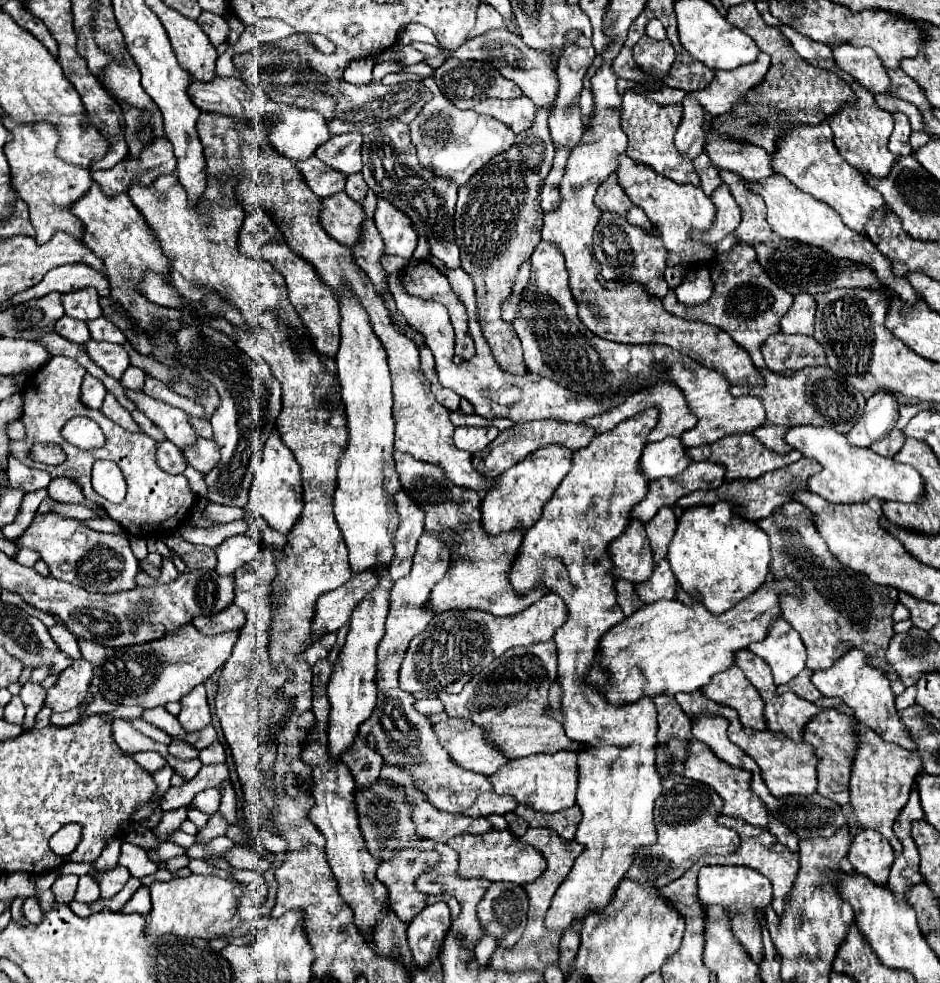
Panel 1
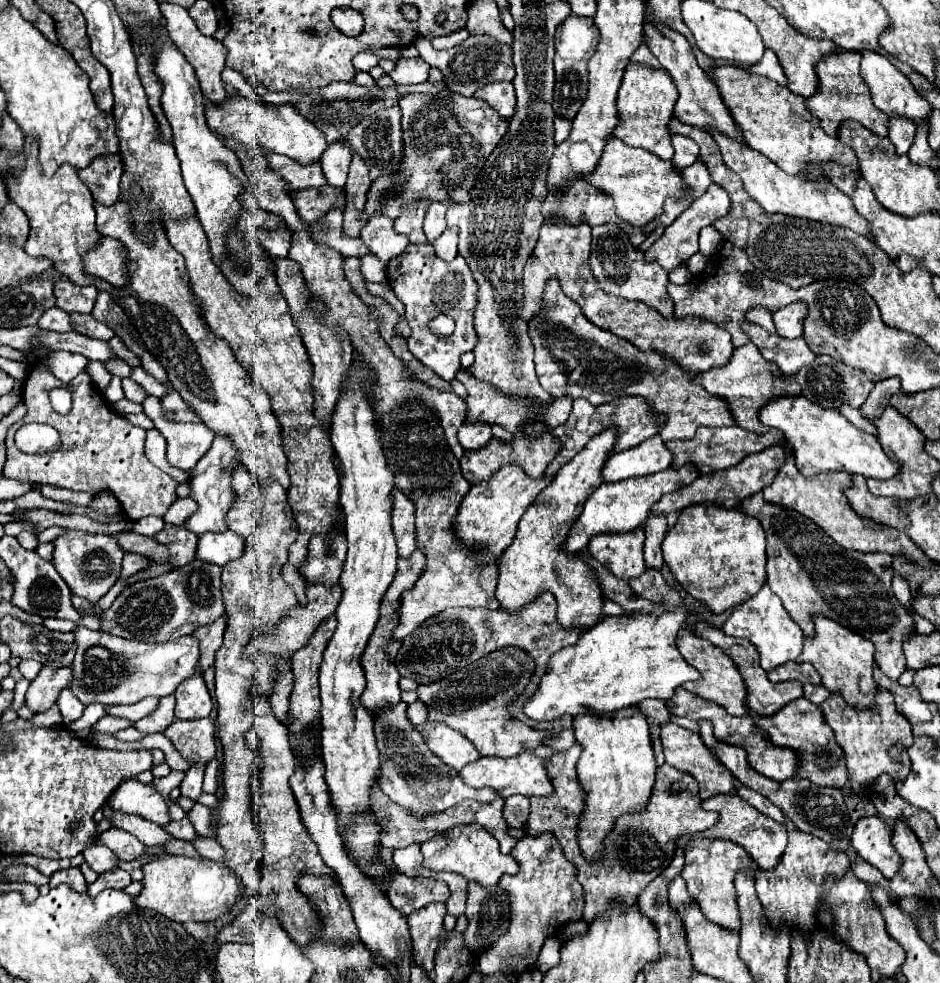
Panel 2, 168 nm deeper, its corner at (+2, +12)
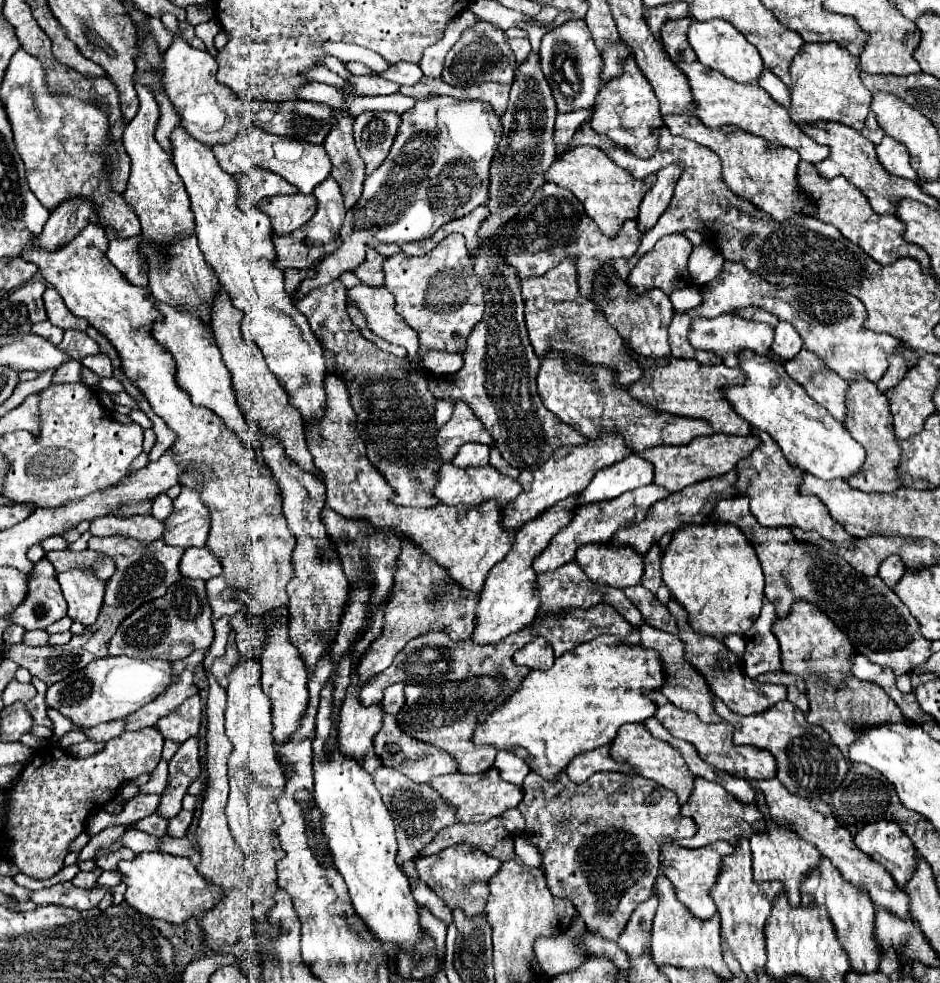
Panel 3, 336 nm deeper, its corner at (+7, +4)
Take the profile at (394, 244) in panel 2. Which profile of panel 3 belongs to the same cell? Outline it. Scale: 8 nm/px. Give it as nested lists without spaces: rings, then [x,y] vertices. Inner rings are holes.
[[[373,247],[367,249],[365,261],[355,269],[355,275],[367,285],[383,285],[383,261],[385,257]]]

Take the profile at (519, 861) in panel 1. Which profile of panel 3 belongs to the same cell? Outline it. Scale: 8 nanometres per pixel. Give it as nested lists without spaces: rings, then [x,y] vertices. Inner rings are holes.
[[[455,845],[439,851],[431,857],[419,857],[415,861],[419,877],[439,895],[445,899],[449,909],[463,909],[467,917],[475,917],[483,913],[485,899],[487,899],[487,881],[499,871],[501,861],[483,855],[483,851],[473,851],[473,847],[467,845]]]

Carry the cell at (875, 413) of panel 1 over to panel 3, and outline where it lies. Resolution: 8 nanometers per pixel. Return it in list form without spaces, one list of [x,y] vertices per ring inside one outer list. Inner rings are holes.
[[[893,355],[891,361],[889,361],[889,369],[887,369],[887,373],[885,373],[883,379],[879,379],[879,383],[877,383],[879,391],[885,393],[885,391],[889,391],[891,387],[899,385],[899,381],[903,379],[903,375],[907,373],[905,369],[907,369],[907,367],[905,367],[905,359],[903,359],[901,355]]]

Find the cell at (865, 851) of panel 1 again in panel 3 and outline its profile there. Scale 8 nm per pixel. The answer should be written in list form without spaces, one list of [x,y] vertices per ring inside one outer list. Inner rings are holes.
[[[873,821],[865,825],[853,841],[863,853],[875,859],[875,863],[885,867],[899,887],[911,879],[915,871],[915,847],[895,821]]]

